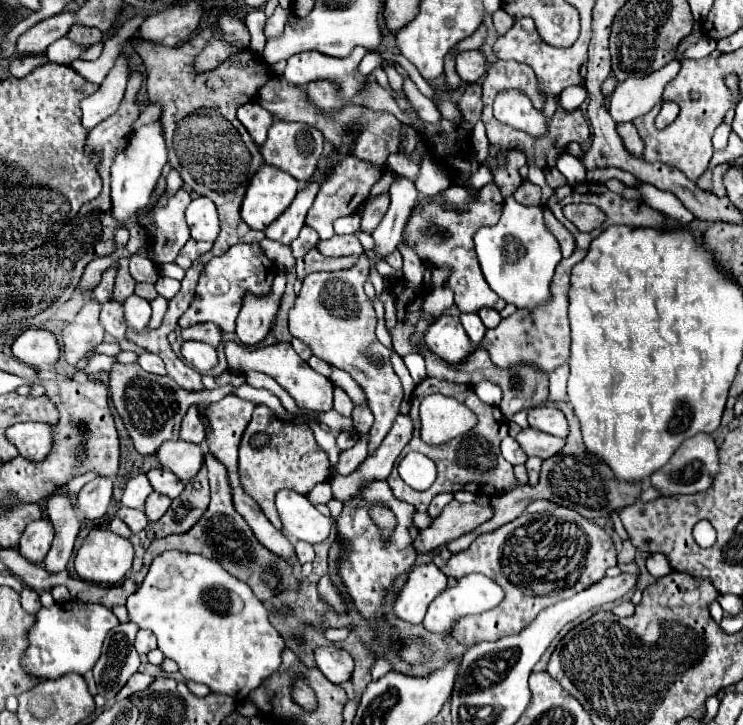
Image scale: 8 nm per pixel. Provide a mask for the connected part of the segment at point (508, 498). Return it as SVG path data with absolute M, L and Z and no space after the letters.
M573 411L569 415L571 415L571 419L569 419L569 427L571 429L569 429L567 445L563 447L561 453L557 453L557 455L553 455L553 457L543 461L539 483L537 485L521 485L521 487L515 489L515 493L505 493L505 495L493 497L491 499L493 517L489 521L485 521L483 525L479 525L475 531L463 535L461 539L455 539L451 543L451 547L449 547L451 553L461 553L463 549L467 549L477 539L477 535L491 533L491 531L499 529L501 525L513 521L517 515L521 515L525 511L525 507L531 501L535 501L539 497L555 501L555 503L559 503L563 507L571 507L577 513L581 513L585 519L597 519L597 517L609 515L611 511L623 509L625 505L631 505L637 499L637 495L641 493L641 483L617 483L617 481L613 481L613 473L607 469L607 465L597 455L589 453L587 447L583 445L579 421L573 415Z

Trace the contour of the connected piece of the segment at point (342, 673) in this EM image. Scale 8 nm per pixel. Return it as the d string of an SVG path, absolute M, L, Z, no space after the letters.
M325 645L325 647L317 647L313 651L315 655L315 663L321 669L321 673L331 681L331 683L345 683L351 673L353 673L353 659L347 651L343 649L335 649L333 645Z

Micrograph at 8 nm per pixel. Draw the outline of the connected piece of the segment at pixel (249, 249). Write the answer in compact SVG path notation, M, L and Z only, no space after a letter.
M237 243L233 245L227 253L213 257L199 279L195 297L189 305L189 309L181 315L179 325L181 327L191 327L195 323L205 323L211 321L217 327L221 327L223 331L235 331L235 319L237 313L241 309L241 299L247 291L255 293L255 295L263 295L271 289L271 283L277 275L277 267L271 259L265 257L265 253L261 251L259 243Z

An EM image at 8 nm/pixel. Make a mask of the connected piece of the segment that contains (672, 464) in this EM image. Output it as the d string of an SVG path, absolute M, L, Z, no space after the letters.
M697 435L691 437L681 445L681 449L673 455L673 459L665 465L665 469L657 471L651 477L651 485L657 487L663 495L675 495L675 493L699 493L709 489L713 485L713 477L719 469L719 447L711 435Z

